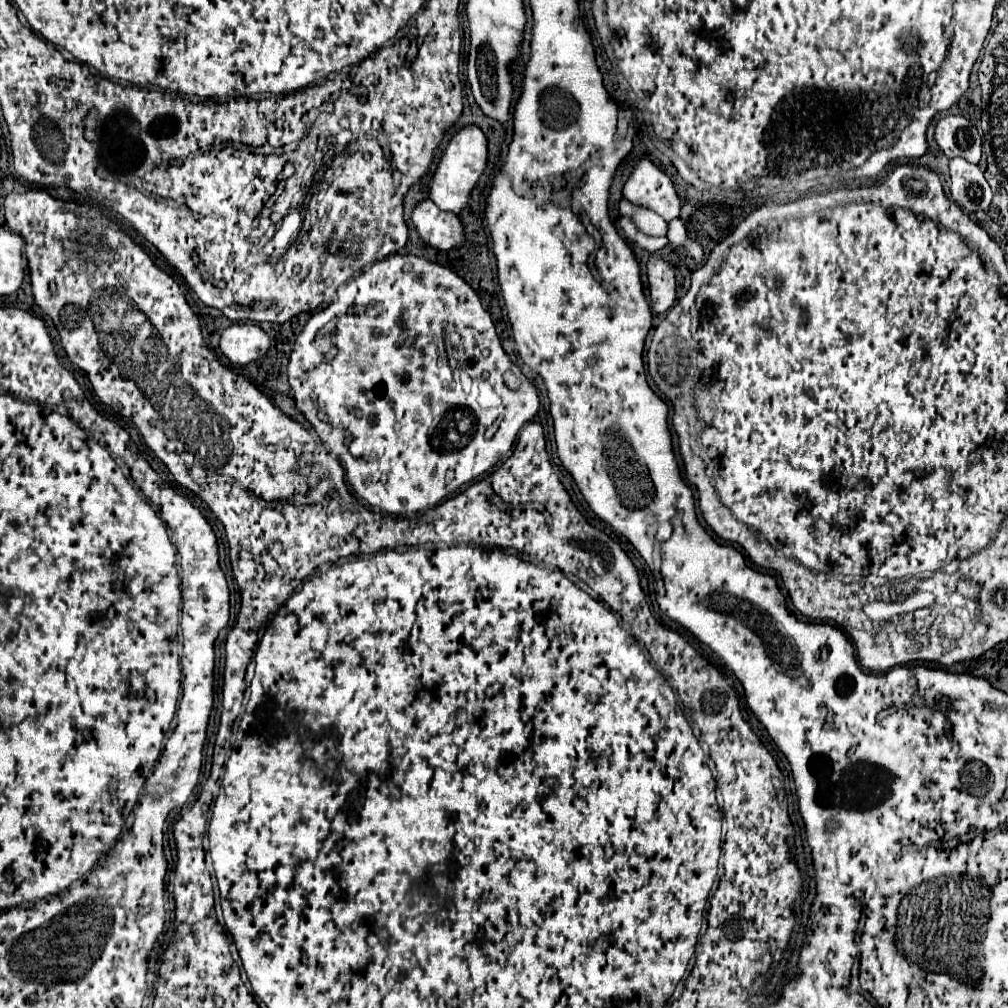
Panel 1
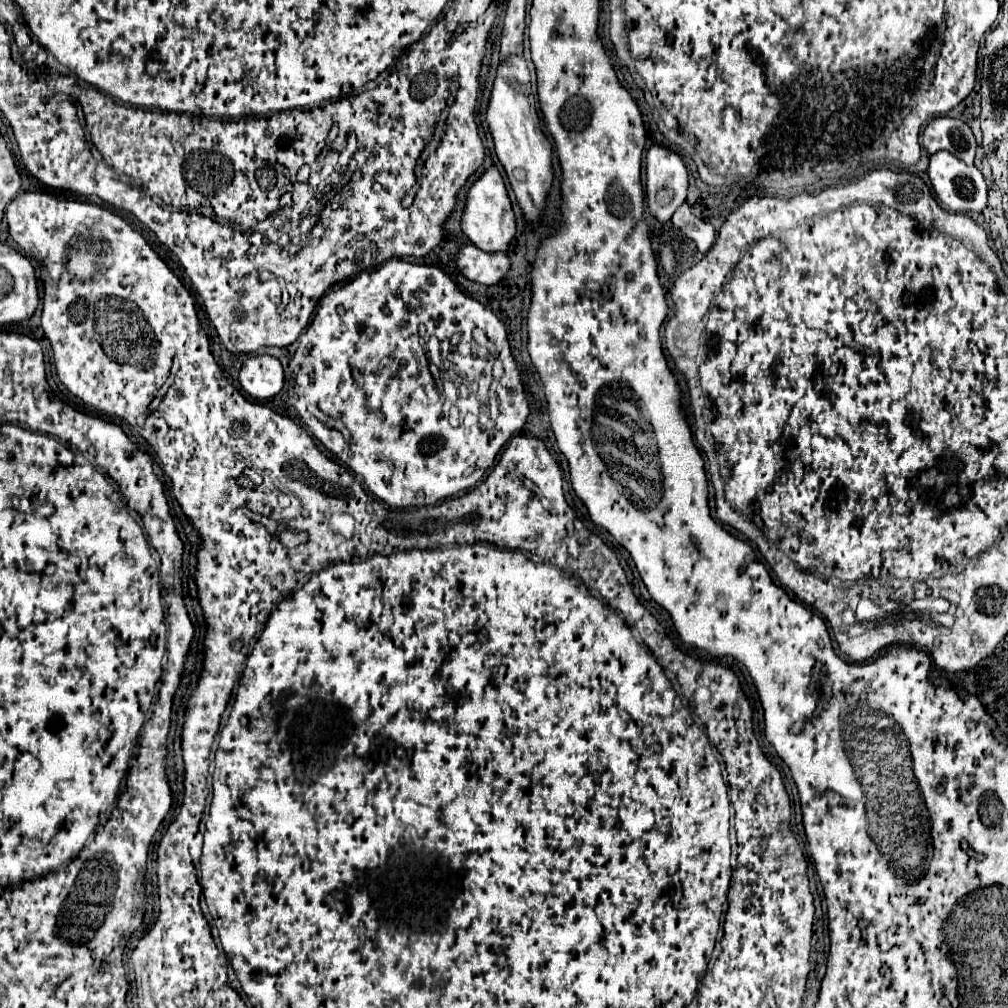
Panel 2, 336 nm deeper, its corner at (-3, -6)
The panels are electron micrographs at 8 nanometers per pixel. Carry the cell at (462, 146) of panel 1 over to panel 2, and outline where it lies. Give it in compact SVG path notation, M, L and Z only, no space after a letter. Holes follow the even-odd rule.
M490 167L468 191L466 209L462 215L462 231L466 237L486 253L506 253L510 249L510 241L516 233L516 219L512 211L512 203L508 199L504 179L496 167Z

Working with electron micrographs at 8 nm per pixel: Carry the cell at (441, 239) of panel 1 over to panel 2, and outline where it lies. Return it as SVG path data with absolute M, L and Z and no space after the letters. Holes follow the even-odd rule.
M472 243L462 245L456 257L460 273L482 285L496 285L506 279L510 271L510 259L504 253L484 253Z

